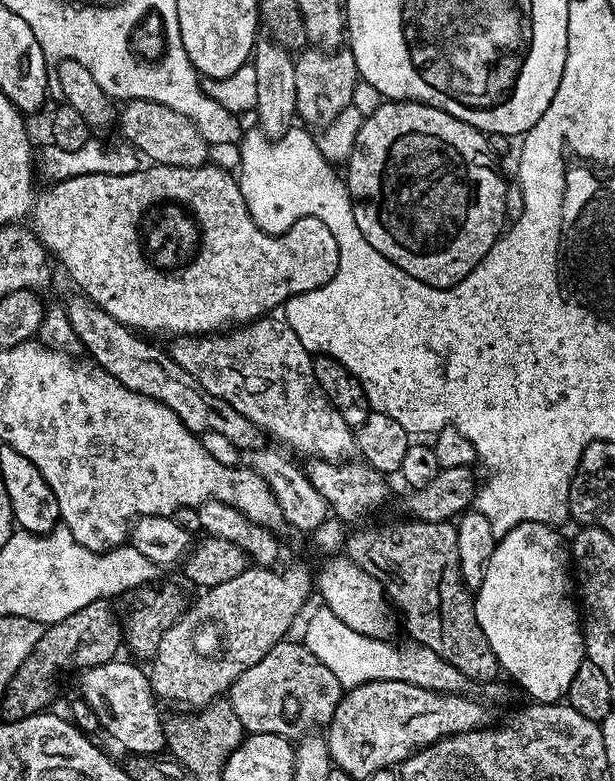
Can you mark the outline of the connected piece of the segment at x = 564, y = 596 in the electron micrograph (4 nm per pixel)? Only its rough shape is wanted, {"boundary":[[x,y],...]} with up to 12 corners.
{"boundary":[[497,539],[474,592],[500,672],[541,704],[586,658],[570,548]]}

